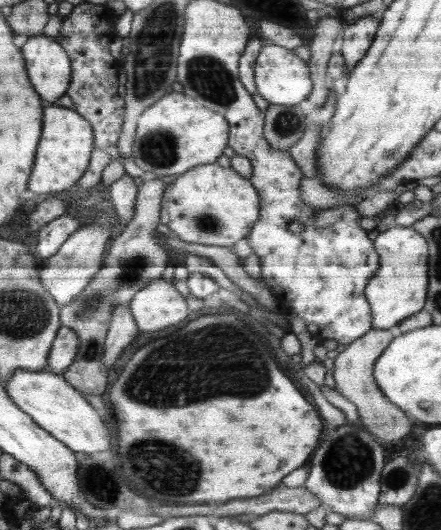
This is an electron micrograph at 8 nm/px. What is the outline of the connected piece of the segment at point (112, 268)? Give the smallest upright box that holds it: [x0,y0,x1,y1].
[63,176,169,395]

